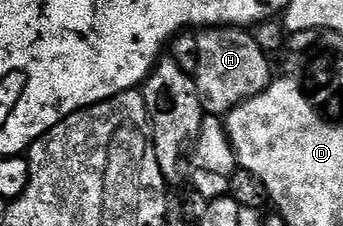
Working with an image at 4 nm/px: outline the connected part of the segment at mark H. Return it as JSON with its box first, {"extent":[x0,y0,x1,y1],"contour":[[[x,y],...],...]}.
{"extent":[194,26,270,118],"contour":[[[209,26],[197,35],[200,37],[196,40],[197,60],[196,68],[194,67],[194,79],[198,86],[200,105],[204,108],[205,113],[219,118],[223,117],[242,102],[262,94],[262,90],[268,88],[270,83],[270,75],[268,76],[269,53],[264,51],[259,39],[253,33],[251,36],[248,32],[251,31],[240,26]]]}

